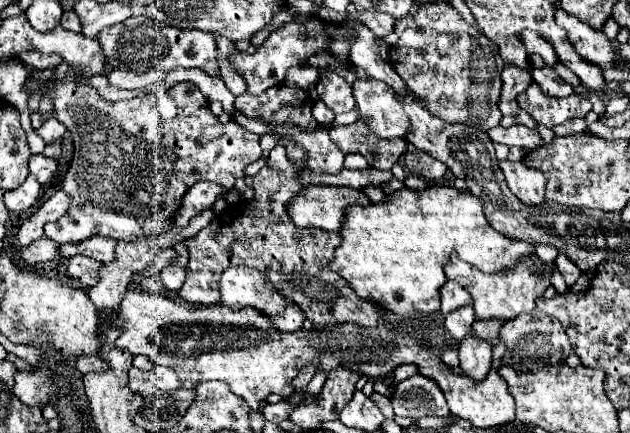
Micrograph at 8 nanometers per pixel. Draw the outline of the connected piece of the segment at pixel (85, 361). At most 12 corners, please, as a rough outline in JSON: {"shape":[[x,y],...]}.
{"shape":[[96,354],[80,356],[76,370],[86,374],[94,370],[106,370]]}

